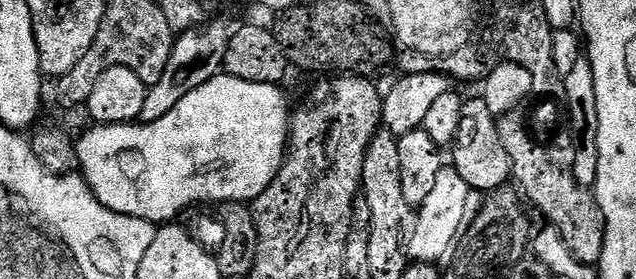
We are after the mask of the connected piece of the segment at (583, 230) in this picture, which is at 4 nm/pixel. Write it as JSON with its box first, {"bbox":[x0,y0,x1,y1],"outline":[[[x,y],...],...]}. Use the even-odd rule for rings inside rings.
{"bbox":[497,117,605,263],"outline":[[[502,117],[497,126],[513,165],[512,181],[518,182],[520,193],[541,209],[545,222],[556,230],[578,261],[596,263],[601,256],[601,245],[605,243],[605,228],[602,219],[595,216],[594,195],[580,186],[575,178],[569,178],[573,170],[565,170],[565,162],[553,162],[553,154],[541,154],[541,158],[537,158],[537,144],[530,141],[521,122],[509,126],[506,118]],[[509,130],[513,130],[513,138],[509,138]]]}

